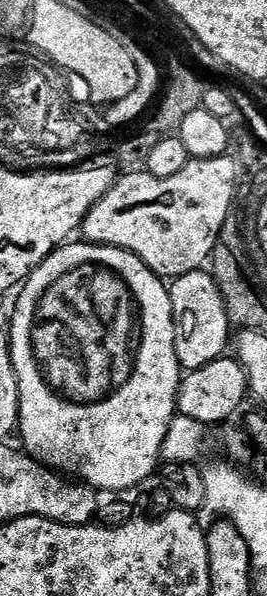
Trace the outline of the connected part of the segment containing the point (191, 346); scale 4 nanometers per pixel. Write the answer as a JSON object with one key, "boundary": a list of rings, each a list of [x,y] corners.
{"boundary":[[[200,270],[170,281],[171,309],[175,315],[175,349],[180,369],[192,372],[209,362],[220,359],[227,348],[227,339],[233,336],[233,325],[227,316],[227,307],[210,271]]]}

